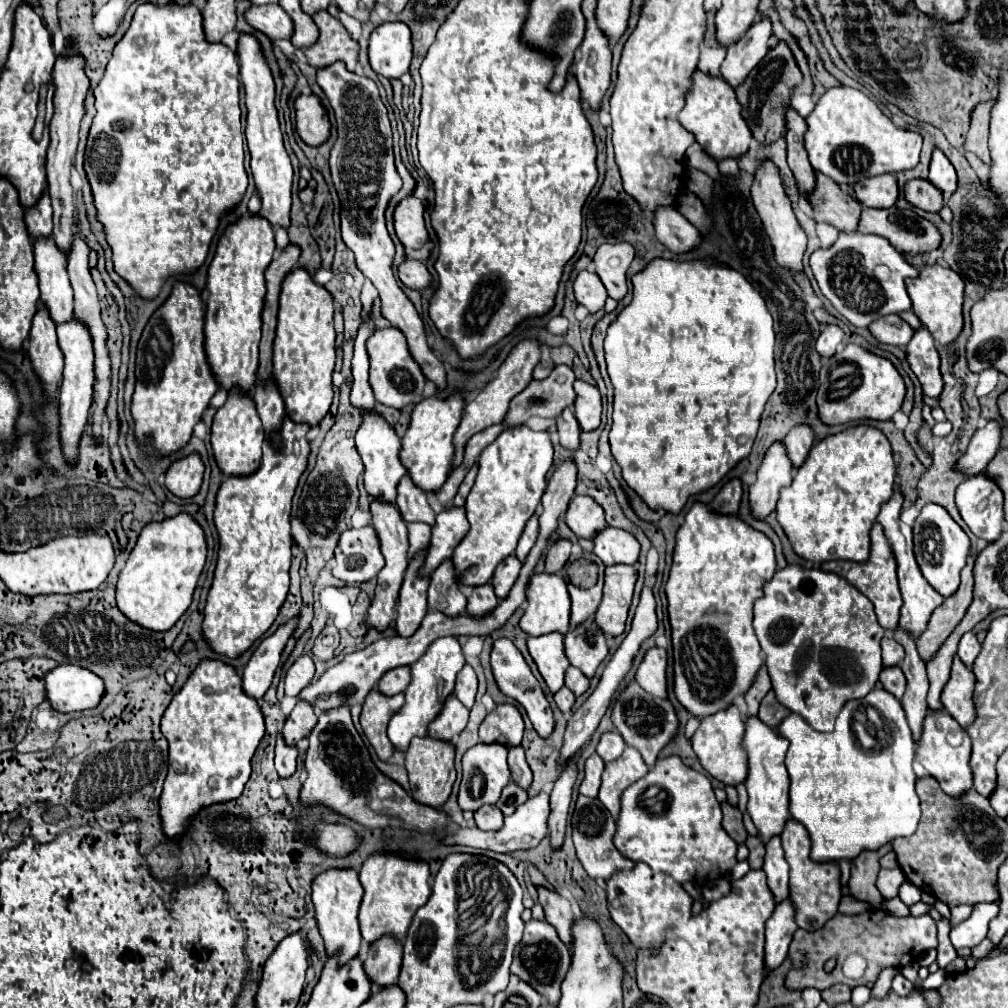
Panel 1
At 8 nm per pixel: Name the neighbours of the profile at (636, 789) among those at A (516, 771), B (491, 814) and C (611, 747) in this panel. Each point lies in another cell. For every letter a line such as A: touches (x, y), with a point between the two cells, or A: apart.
A: apart
B: apart
C: apart

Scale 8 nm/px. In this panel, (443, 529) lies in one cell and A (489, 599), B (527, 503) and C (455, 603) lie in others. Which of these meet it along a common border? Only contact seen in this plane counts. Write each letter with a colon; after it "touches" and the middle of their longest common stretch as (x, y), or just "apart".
A: apart
B: touches (465, 534)
C: touches (439, 565)

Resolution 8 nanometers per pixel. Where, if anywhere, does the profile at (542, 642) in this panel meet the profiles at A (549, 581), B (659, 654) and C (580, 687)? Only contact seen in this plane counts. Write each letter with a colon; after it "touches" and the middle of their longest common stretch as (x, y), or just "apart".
A: touches (547, 633)
B: apart
C: touches (565, 674)

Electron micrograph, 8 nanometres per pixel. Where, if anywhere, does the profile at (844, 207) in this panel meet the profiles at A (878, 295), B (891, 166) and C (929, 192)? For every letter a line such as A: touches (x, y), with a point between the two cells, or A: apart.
A: touches (848, 232)
B: touches (829, 178)
C: apart

